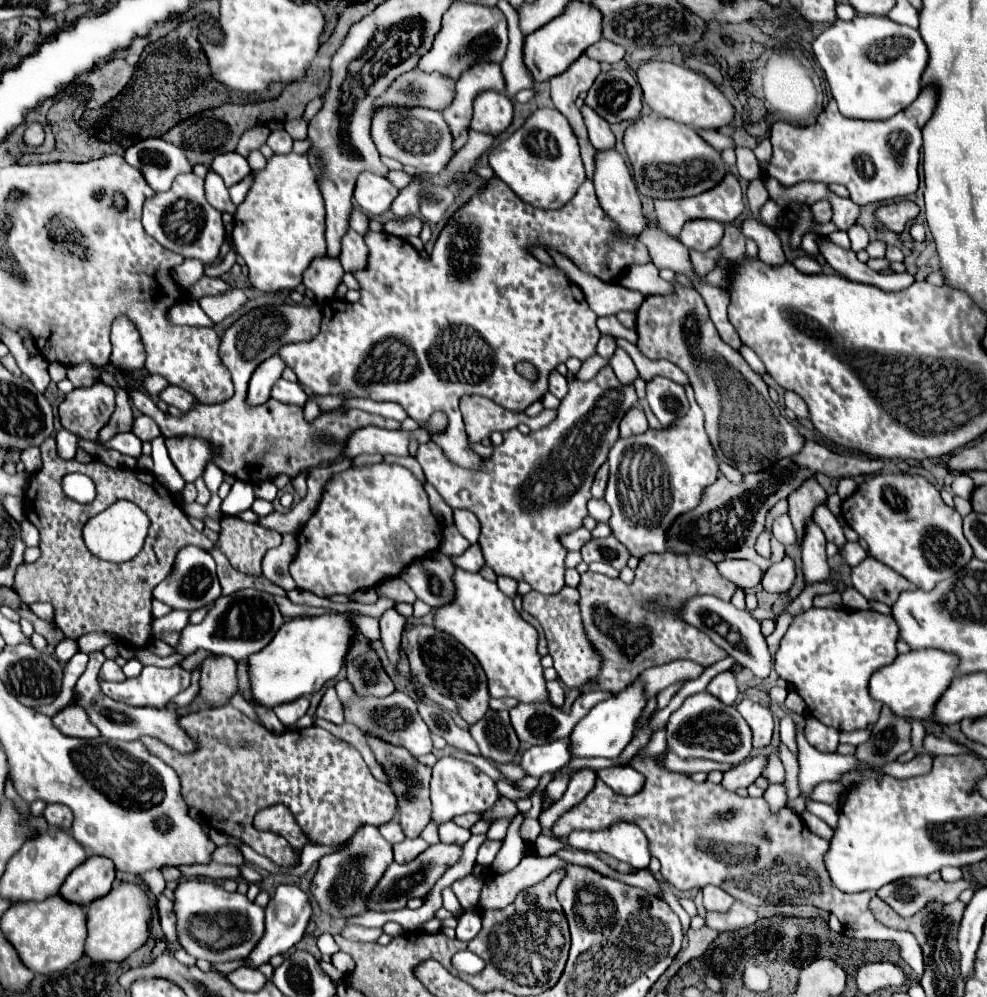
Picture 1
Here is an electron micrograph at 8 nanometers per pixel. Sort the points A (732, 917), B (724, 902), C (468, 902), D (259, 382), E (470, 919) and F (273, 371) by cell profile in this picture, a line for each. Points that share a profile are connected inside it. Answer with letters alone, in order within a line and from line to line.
A
B
C
D F
E

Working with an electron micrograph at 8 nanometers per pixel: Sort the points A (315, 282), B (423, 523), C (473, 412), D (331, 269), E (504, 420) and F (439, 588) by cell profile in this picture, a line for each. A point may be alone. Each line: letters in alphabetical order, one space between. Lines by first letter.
A D
B
C E
F

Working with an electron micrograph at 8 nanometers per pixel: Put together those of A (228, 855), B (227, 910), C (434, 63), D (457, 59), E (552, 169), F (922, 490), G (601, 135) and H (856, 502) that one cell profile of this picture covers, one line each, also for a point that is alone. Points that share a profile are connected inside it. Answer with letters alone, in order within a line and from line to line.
A
B
C D
E
F H
G

